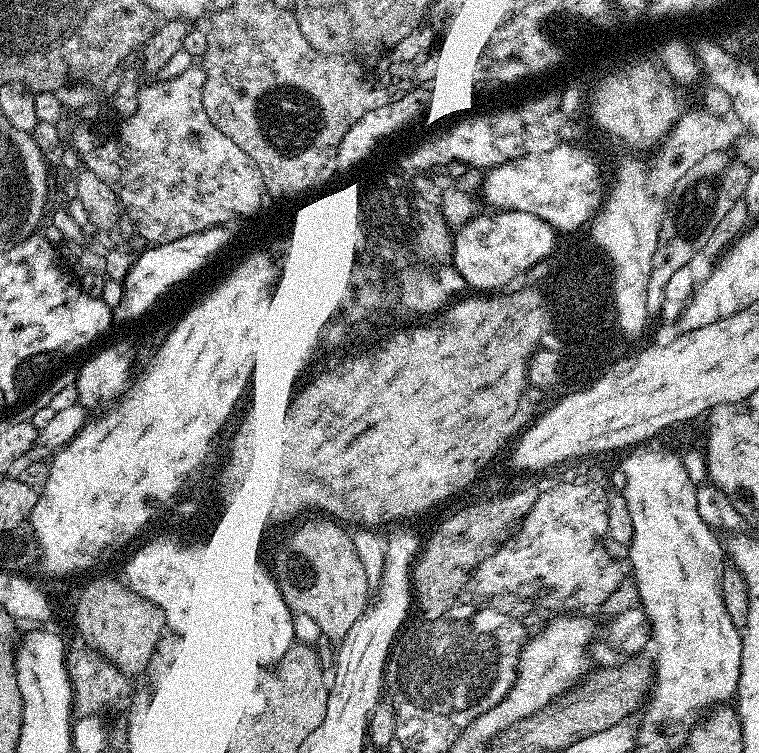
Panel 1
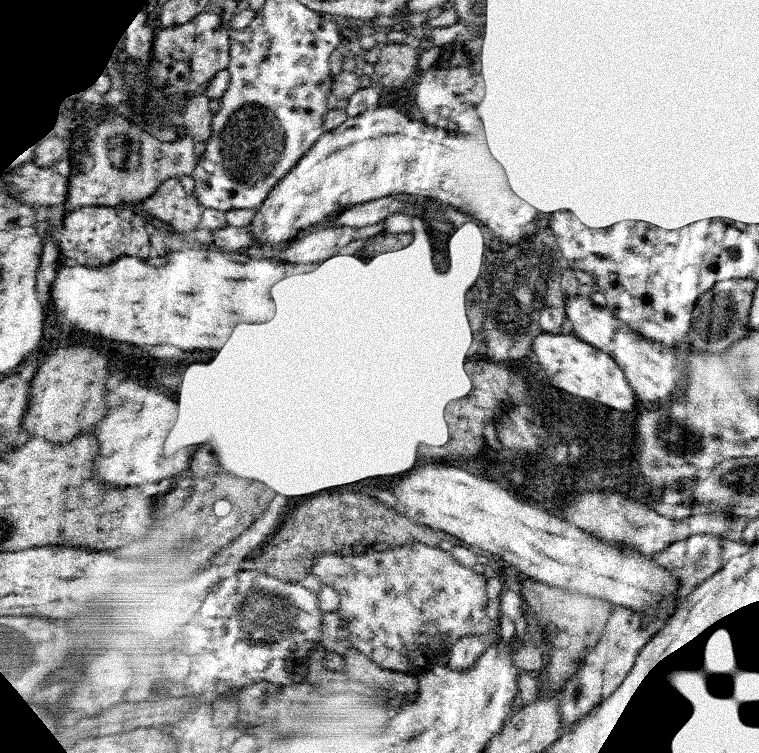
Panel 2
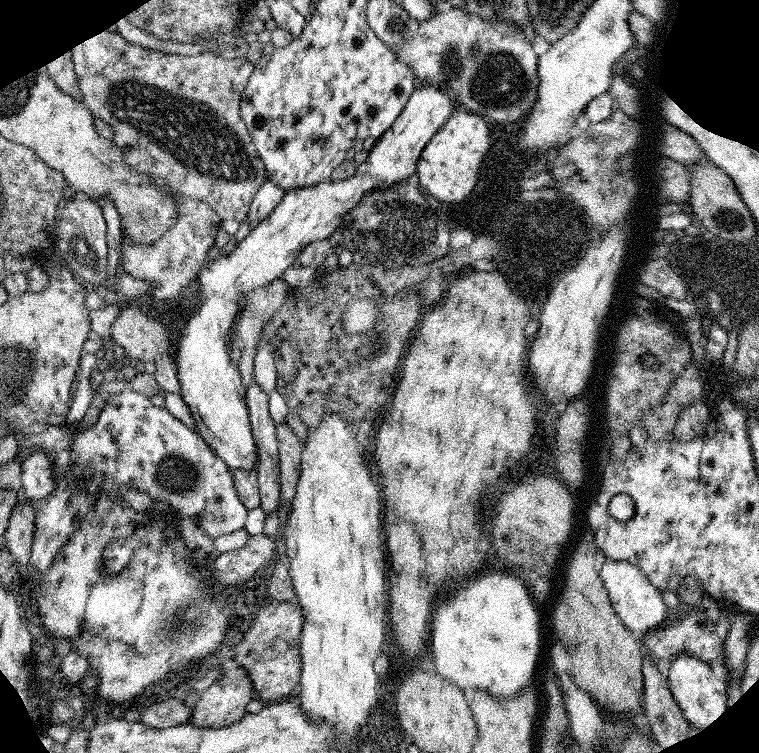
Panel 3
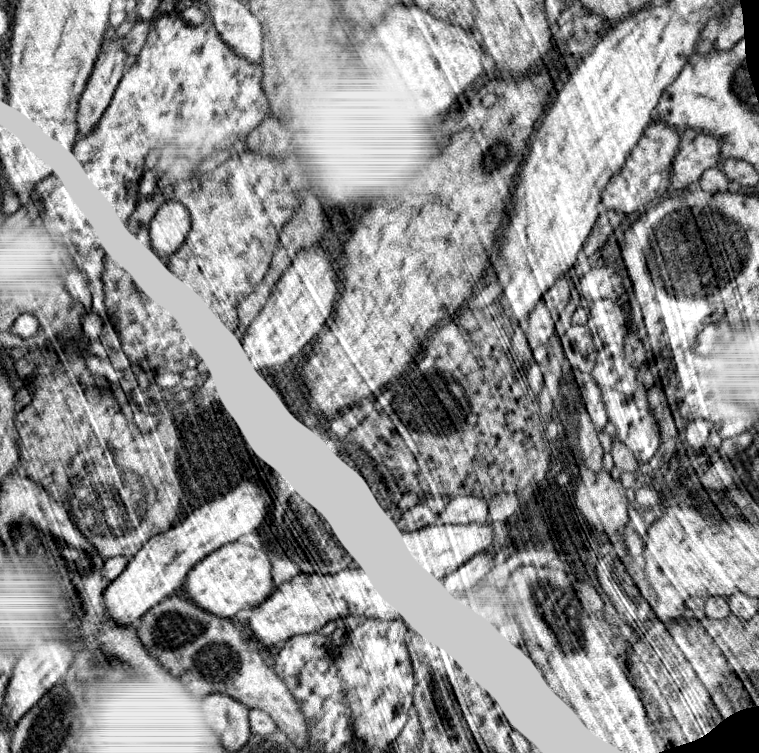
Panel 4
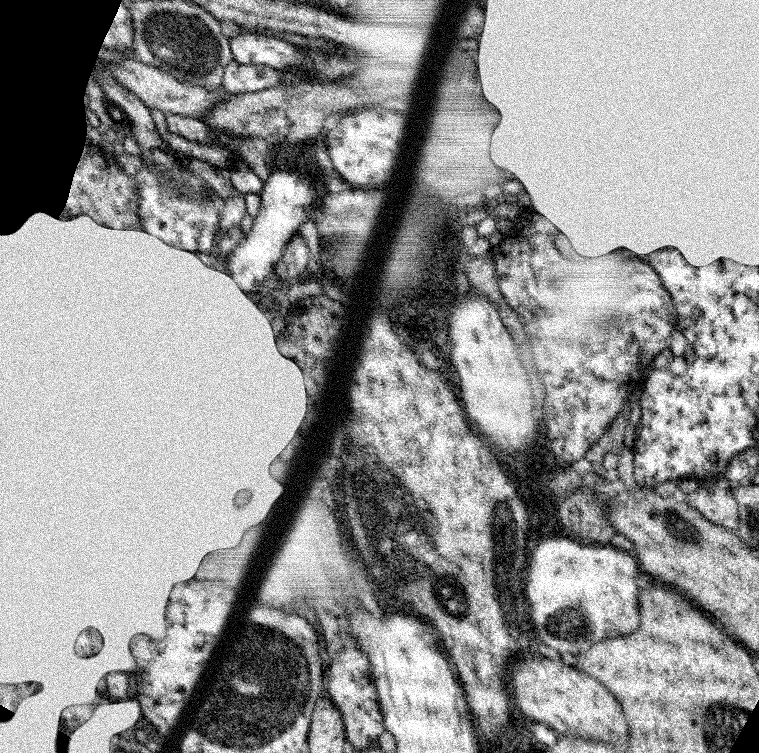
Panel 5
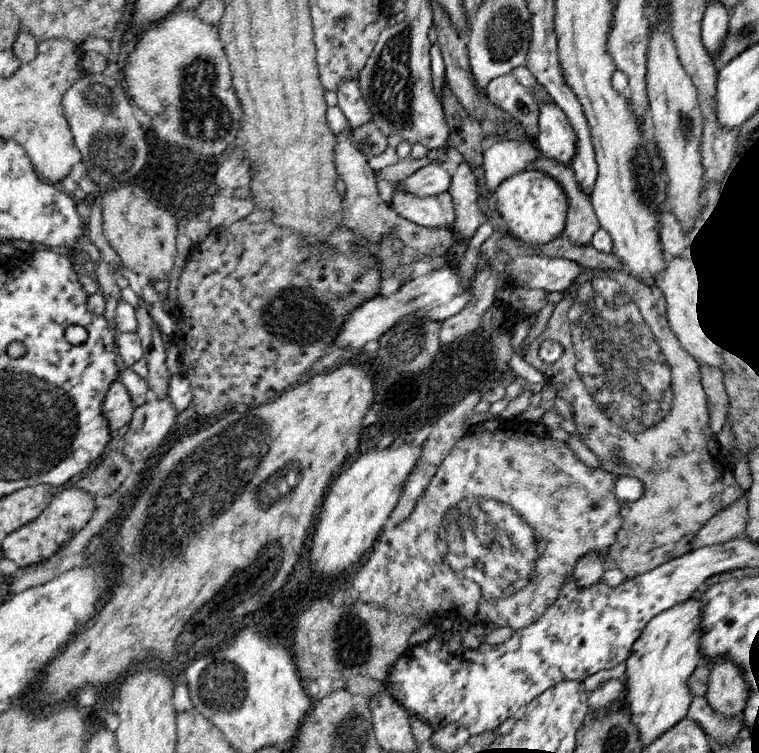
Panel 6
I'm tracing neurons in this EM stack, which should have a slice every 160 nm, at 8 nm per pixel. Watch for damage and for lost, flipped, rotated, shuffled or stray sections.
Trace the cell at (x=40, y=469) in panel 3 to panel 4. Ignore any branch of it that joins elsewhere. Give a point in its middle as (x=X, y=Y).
(x=694, y=261)

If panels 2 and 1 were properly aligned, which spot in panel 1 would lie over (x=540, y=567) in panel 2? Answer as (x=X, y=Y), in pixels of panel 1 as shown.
(x=615, y=437)

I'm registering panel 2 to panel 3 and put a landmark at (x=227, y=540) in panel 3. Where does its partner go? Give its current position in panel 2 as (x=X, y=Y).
(x=202, y=197)

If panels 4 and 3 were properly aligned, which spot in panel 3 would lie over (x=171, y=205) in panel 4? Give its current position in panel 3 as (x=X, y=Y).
(x=655, y=408)

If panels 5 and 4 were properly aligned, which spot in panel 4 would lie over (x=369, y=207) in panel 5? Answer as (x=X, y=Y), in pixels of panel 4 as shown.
(x=262, y=548)

